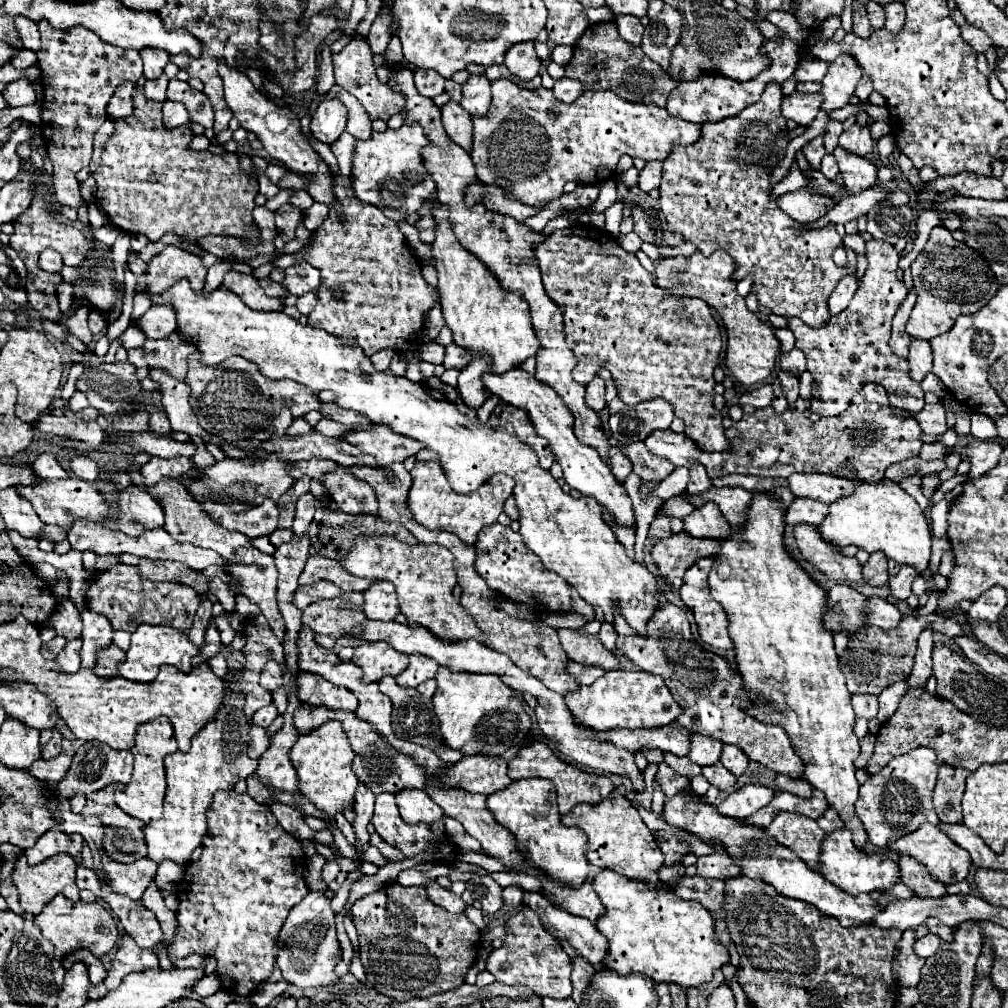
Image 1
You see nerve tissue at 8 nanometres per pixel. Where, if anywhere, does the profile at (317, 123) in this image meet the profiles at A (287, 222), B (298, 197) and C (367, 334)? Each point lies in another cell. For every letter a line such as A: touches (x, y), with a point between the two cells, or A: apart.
A: apart
B: apart
C: touches (338, 137)

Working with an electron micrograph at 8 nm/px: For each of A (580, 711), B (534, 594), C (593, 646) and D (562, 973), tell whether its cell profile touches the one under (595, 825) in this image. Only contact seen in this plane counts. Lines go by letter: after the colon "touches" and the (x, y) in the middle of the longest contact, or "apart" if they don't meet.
A: apart
B: apart
C: apart
D: apart

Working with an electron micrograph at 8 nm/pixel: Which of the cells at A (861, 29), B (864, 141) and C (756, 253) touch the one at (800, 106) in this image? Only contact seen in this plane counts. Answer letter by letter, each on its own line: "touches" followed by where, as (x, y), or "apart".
A: apart
B: apart
C: touches (781, 112)

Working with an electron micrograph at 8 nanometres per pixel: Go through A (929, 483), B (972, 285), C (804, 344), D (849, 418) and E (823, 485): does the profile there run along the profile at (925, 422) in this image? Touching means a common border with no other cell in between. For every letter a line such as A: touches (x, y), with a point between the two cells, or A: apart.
A: apart
B: apart
C: touches (920, 410)
D: touches (917, 423)
E: apart

